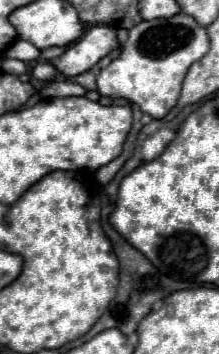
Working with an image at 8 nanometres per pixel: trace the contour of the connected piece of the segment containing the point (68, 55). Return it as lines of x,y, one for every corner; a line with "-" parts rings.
93,26
83,38
73,42
55,62
55,68
67,78
91,70
103,56
117,46
117,34
111,26

